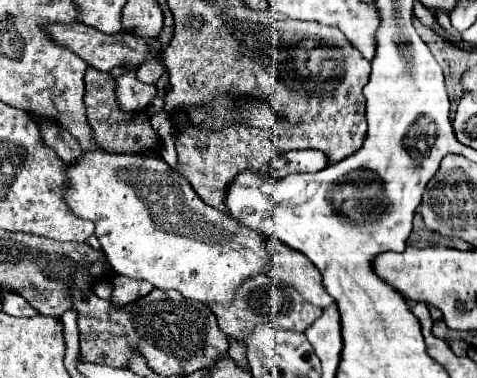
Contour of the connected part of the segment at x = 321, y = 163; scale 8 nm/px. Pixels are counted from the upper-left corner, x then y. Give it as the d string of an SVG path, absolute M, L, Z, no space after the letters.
M288 150L270 164L270 172L276 178L282 178L292 172L318 172L326 168L326 164L328 158L322 150Z

